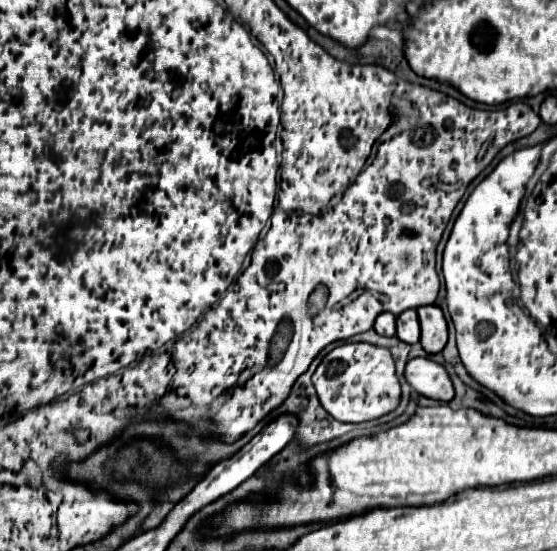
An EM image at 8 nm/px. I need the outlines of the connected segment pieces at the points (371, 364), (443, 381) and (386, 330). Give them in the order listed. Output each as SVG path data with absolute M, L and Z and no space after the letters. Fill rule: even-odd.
M345 343L341 347L335 347L329 355L325 355L321 365L313 373L313 385L325 411L343 423L379 419L395 411L401 401L401 385L393 356L389 349L369 343ZM353 385L361 385L361 389L355 389L355 395Z
M417 357L409 361L405 369L405 377L409 385L423 397L447 403L455 395L445 367L427 357Z
M381 313L377 319L375 319L375 325L373 329L383 335L383 337L393 337L395 335L395 315L391 313Z

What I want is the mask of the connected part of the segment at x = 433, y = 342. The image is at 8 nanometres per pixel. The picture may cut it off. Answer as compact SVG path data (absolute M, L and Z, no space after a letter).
M425 305L417 309L419 315L419 325L421 325L421 347L433 355L443 351L447 343L447 323L437 305Z

